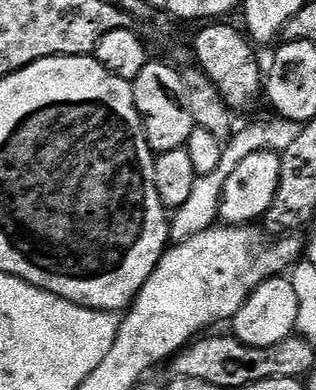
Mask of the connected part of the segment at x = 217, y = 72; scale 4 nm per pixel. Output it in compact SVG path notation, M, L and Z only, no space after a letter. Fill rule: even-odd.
M204 24L196 34L196 54L194 50L194 62L199 69L203 70L206 76L210 76L212 83L222 92L226 104L232 107L233 111L240 112L243 106L248 106L256 97L262 94L262 62L256 59L253 43L243 33L240 34L232 26L220 26L224 24Z

